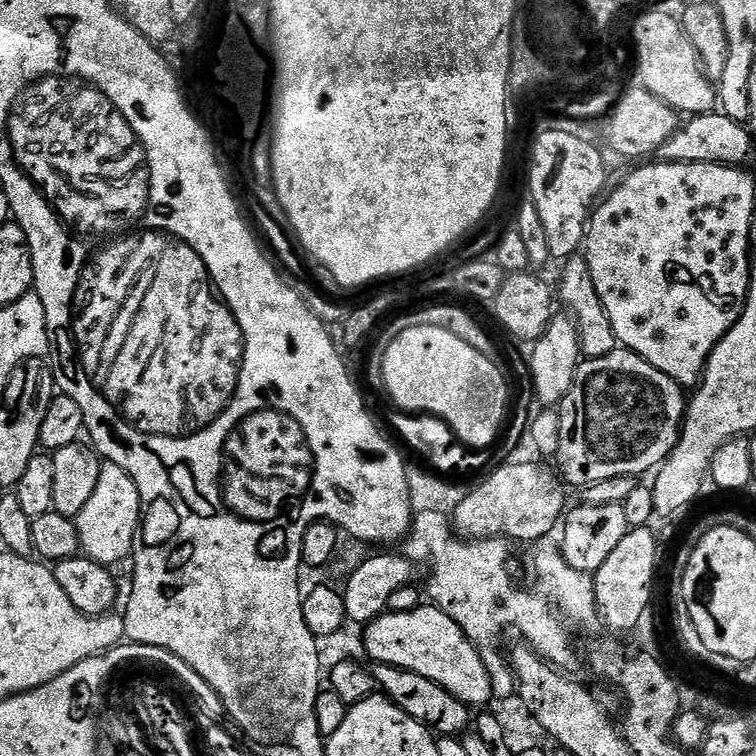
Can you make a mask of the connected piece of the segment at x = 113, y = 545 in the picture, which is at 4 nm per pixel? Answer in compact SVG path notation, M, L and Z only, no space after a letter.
M101 463L98 487L90 502L74 517L80 547L89 560L97 560L105 566L115 565L115 560L127 561L132 555L138 533L142 528L142 509L138 486L122 466Z

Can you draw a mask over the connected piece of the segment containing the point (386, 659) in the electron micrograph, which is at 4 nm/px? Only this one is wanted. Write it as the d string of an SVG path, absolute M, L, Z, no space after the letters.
M428 602L421 603L420 607L414 610L385 612L363 629L363 637L367 659L372 659L376 664L389 664L395 668L410 670L414 674L422 674L430 678L430 682L442 686L450 694L454 694L454 698L469 706L484 704L493 699L490 674L482 662L480 651L460 629L459 619L455 615L447 616L440 608L431 608Z

